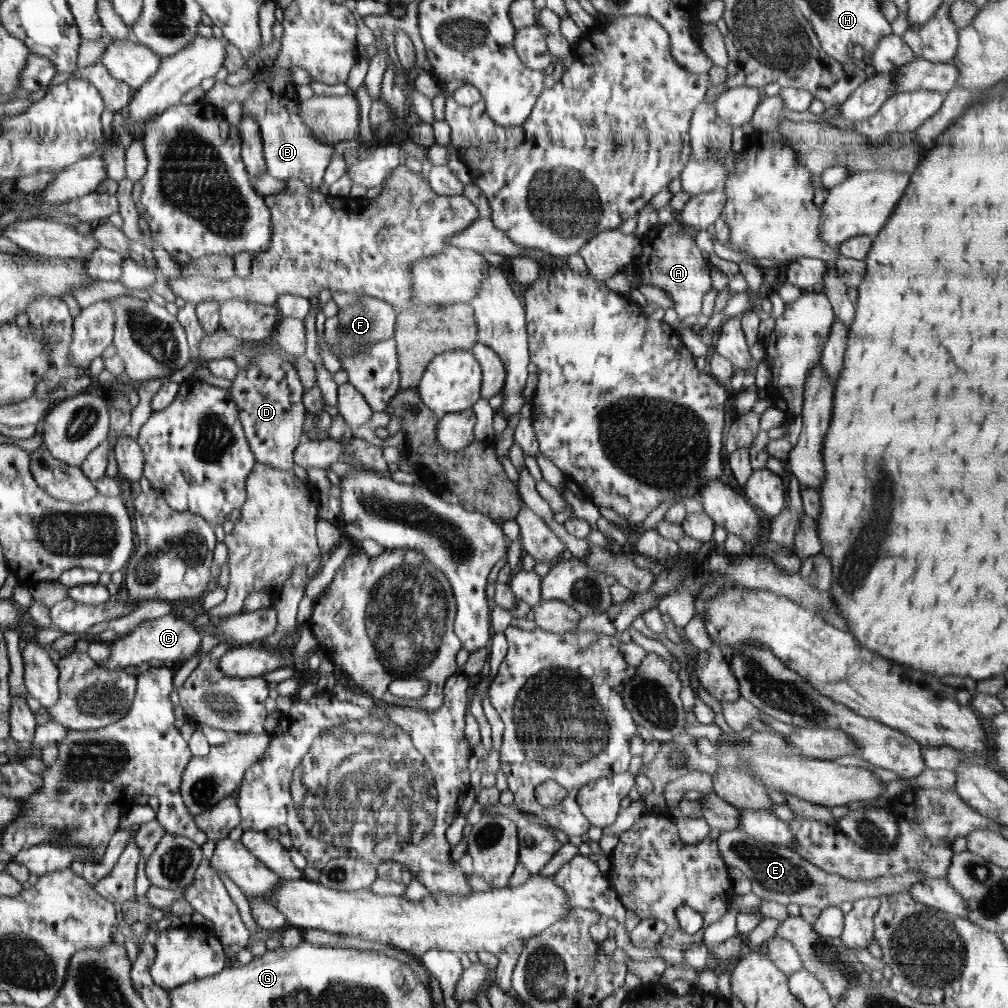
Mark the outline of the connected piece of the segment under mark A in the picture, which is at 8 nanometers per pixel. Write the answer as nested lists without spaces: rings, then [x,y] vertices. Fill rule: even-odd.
[[[673,217],[670,223],[658,223],[643,237],[643,242],[643,251],[631,262],[636,274],[636,284],[631,288],[655,286],[667,292],[680,321],[688,322],[701,316],[704,294],[711,289],[712,272],[696,244],[694,232]]]

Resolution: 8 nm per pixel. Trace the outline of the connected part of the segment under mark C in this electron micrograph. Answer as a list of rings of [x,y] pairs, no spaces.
[[[174,614],[156,619],[143,620],[133,632],[117,636],[110,644],[110,654],[103,660],[100,668],[107,670],[122,670],[127,666],[136,667],[142,662],[149,662],[152,658],[162,660],[168,664],[178,665],[194,656],[201,641],[200,629],[193,626],[189,619],[176,617]]]

